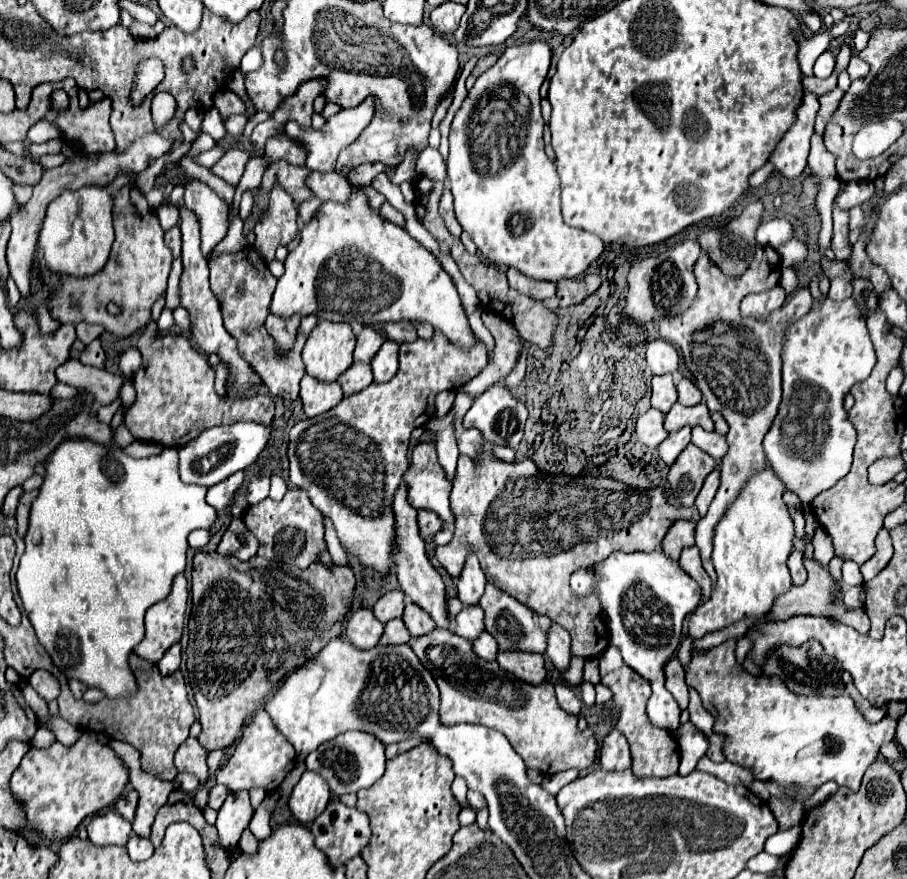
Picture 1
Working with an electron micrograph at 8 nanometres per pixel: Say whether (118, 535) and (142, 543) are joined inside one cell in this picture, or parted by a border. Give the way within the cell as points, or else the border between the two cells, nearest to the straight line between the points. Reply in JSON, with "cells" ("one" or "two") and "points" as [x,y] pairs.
{"cells":"one","points":[[130,537]]}

